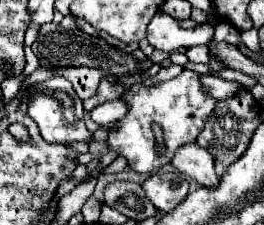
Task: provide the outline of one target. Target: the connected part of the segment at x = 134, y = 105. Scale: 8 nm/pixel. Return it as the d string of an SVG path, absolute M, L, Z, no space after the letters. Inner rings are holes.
M181 71L175 79L163 81L155 87L145 87L143 83L133 85L123 99L129 105L129 113L125 119L119 121L117 131L109 131L107 147L119 151L139 173L155 173L171 163L171 157L179 145L195 143L197 135L203 129L203 121L207 119L207 113L211 113L215 99L207 97L199 85L199 73L195 71ZM151 123L159 123L163 127L163 141L165 141L165 153L157 151L155 137L151 133Z

